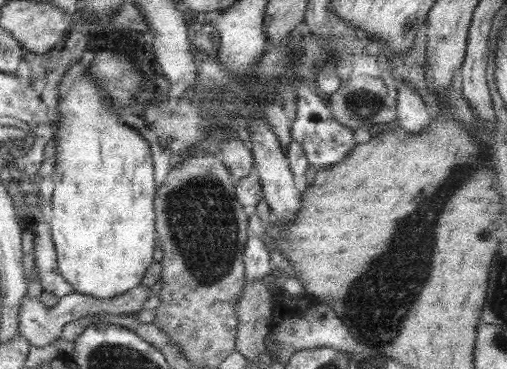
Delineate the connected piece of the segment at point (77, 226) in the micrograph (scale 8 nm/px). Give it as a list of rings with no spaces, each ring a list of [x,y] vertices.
[[[84,71],[70,86],[69,91],[64,95],[59,95],[59,113],[57,113],[57,123],[54,126],[56,137],[56,161],[53,173],[54,190],[52,193],[53,219],[50,223],[50,236],[54,241],[56,250],[56,259],[58,272],[63,279],[75,289],[77,293],[95,297],[95,299],[113,299],[120,296],[125,291],[141,285],[146,269],[154,262],[153,249],[157,245],[157,233],[155,227],[155,192],[157,191],[156,181],[154,179],[154,159],[152,156],[151,144],[145,140],[133,127],[131,122],[123,121],[117,112],[118,108],[111,105],[101,91],[97,83],[93,83],[91,75]]]

